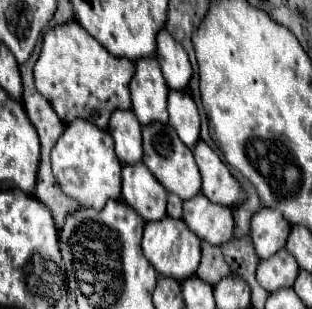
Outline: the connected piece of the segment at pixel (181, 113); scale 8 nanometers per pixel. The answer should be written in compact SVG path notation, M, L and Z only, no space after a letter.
M170 90L168 112L170 112L170 126L178 132L180 140L192 148L200 134L200 114L194 100L184 90Z

